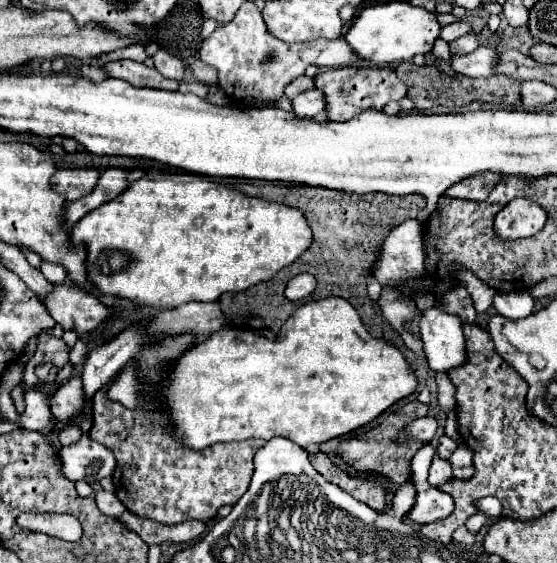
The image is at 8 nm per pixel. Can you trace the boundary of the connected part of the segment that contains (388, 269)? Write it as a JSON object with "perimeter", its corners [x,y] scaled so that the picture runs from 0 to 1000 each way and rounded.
{"perimeter":[[[731,391],[688,426],[670,487],[684,508],[724,504],[759,487],[759,458],[759,405],[752,391]]]}

